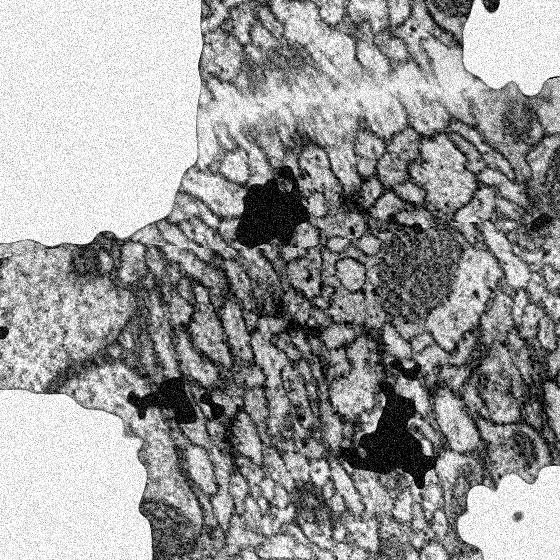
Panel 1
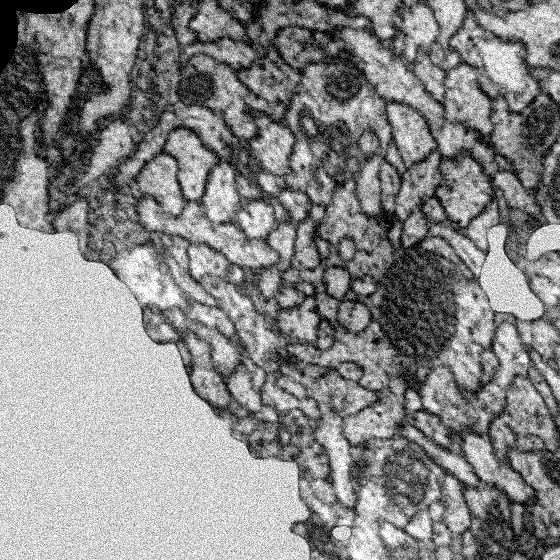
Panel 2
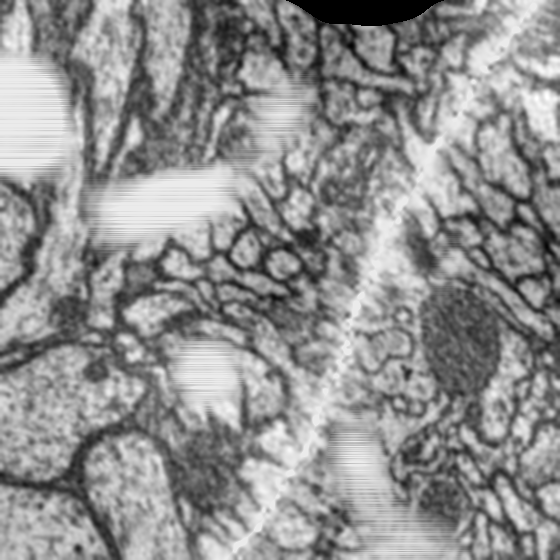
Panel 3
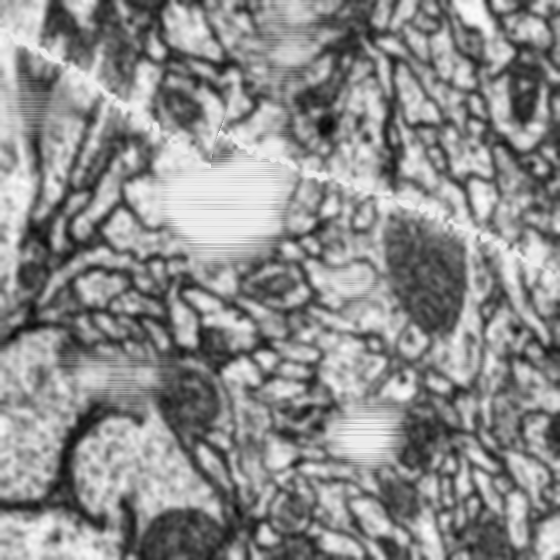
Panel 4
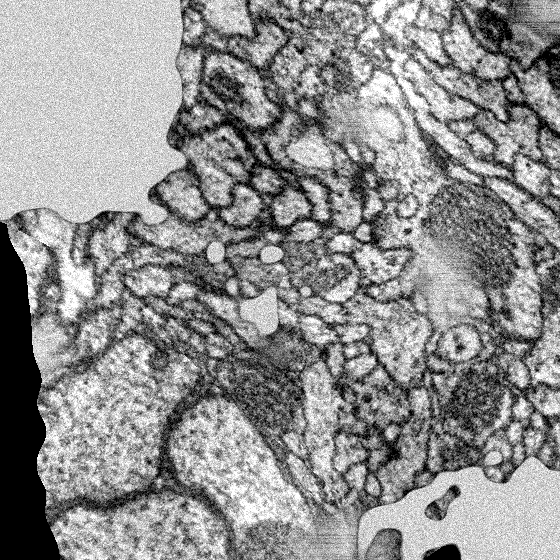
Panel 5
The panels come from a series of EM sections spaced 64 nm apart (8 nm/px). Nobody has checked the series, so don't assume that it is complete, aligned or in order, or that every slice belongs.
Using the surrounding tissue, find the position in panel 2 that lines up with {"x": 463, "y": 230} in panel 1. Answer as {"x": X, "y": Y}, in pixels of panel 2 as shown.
{"x": 448, "y": 252}

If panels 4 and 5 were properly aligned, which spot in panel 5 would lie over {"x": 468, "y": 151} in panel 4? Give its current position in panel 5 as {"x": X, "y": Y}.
{"x": 510, "y": 133}

